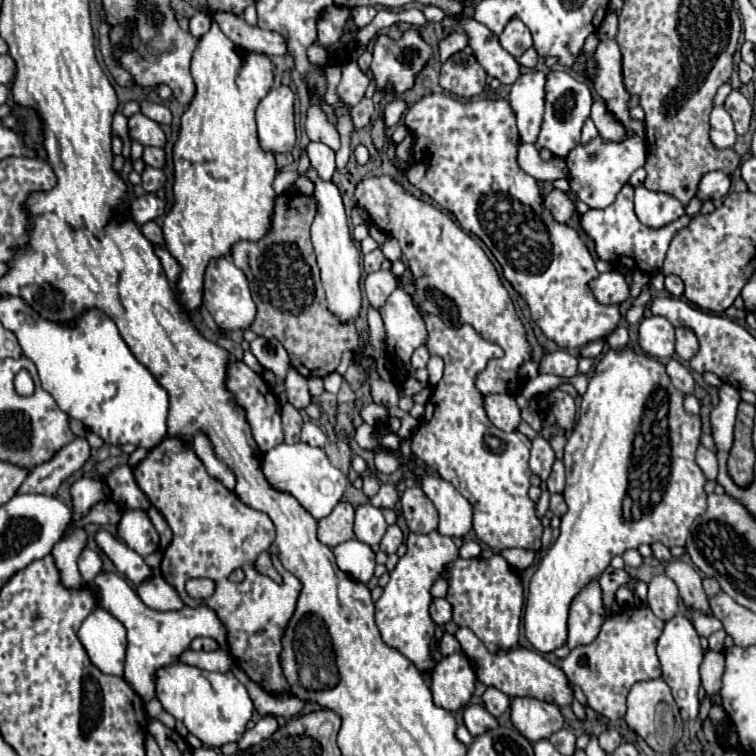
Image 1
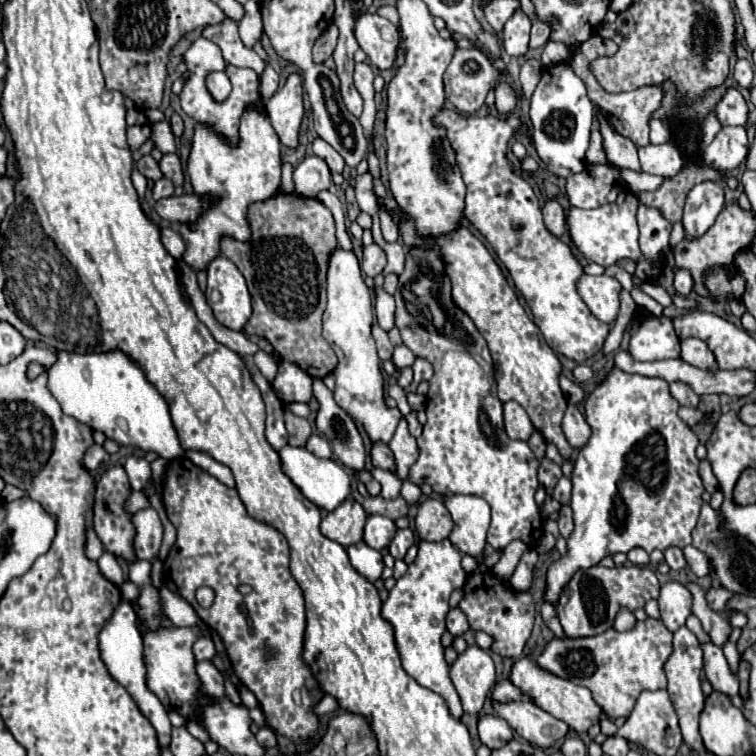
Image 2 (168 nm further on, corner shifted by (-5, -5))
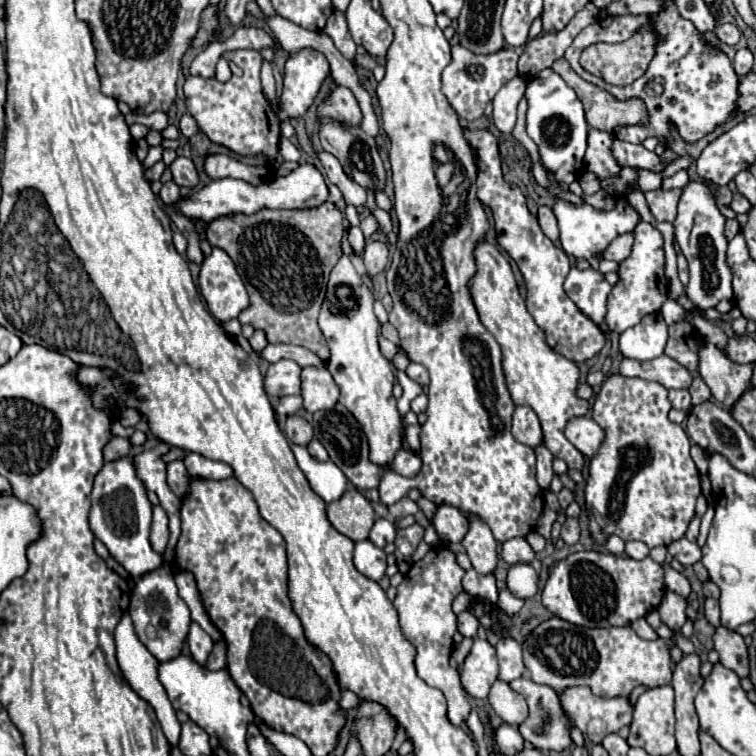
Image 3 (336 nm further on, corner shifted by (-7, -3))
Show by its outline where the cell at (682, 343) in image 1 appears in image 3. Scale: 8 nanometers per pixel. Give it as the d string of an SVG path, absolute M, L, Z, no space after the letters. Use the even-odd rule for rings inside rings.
M705 342L699 352L701 378L709 386L713 398L725 408L731 408L739 400L739 396L749 388L753 366L753 362L737 364L729 360L709 342Z

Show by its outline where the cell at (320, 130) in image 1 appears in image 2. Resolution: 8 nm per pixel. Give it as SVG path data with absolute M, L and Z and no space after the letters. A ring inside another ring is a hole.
M317 136L311 146L313 146L313 152L315 152L319 158L323 158L323 160L331 166L333 172L341 172L341 170L343 170L345 160L343 160L343 156L341 156L329 142L325 142L323 138Z

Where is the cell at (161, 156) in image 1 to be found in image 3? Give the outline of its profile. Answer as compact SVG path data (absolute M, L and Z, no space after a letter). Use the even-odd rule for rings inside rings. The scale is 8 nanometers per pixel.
M179 156L169 168L173 172L173 180L175 180L177 186L193 188L193 186L199 184L199 174L197 174L197 168L195 168L195 164L193 164L191 158Z

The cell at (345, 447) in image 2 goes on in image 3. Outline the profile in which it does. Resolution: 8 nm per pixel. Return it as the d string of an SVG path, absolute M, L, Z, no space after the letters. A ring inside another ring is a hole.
M335 404L331 410L321 410L313 414L313 430L315 430L315 438L325 446L325 450L329 452L329 460L333 464L337 464L343 474L347 476L347 480L359 488L359 490L369 490L369 488L377 488L379 480L381 480L381 468L375 466L369 460L369 446L367 446L367 438L361 430L361 426L357 424L355 416L343 406L343 404Z

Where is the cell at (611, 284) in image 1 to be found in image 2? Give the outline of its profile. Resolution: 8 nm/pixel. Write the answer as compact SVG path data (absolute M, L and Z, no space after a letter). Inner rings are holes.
M583 274L583 278L577 282L577 290L585 300L585 304L589 306L589 310L599 320L611 324L617 318L619 304L621 304L619 300L621 284L617 282L617 278L611 278L607 274L601 276Z

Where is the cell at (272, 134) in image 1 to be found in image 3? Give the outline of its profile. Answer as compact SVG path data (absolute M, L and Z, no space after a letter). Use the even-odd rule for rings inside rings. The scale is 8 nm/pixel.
M301 50L285 62L283 94L279 98L279 118L303 116L313 104L325 76L329 74L327 58L317 50Z

